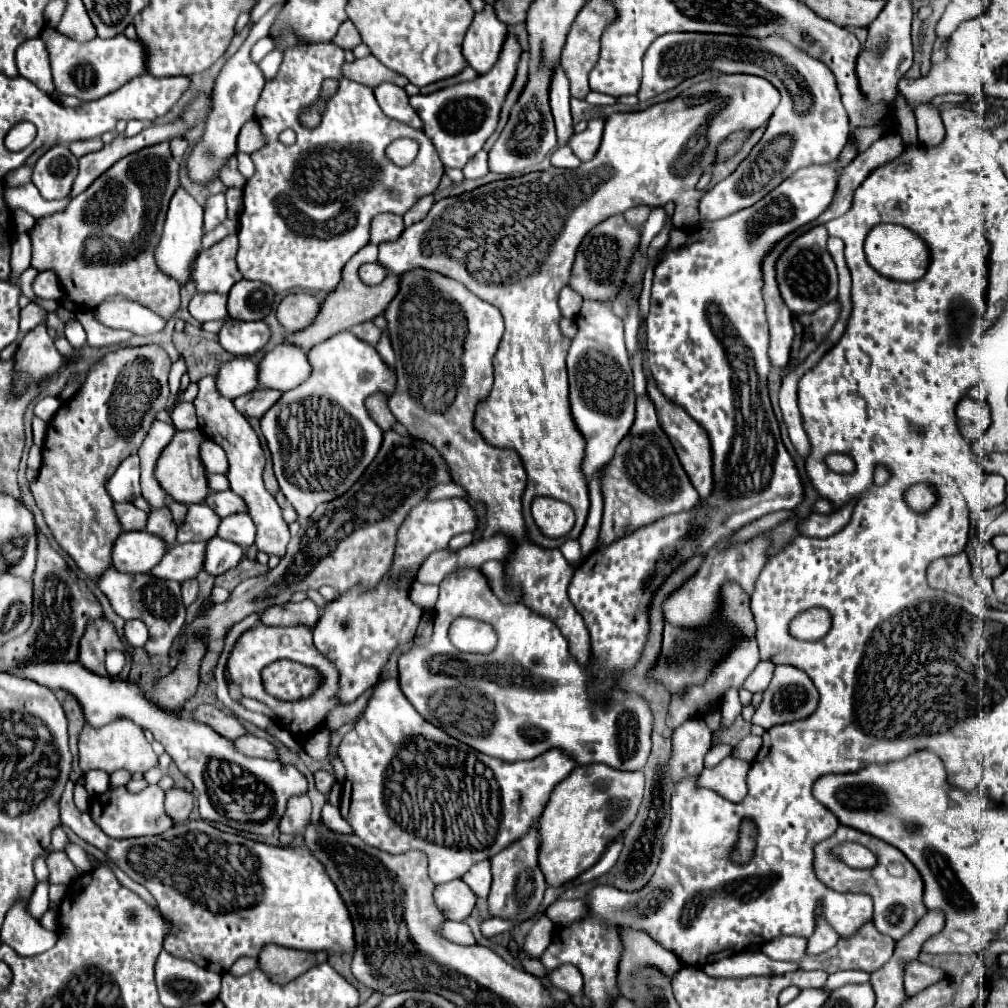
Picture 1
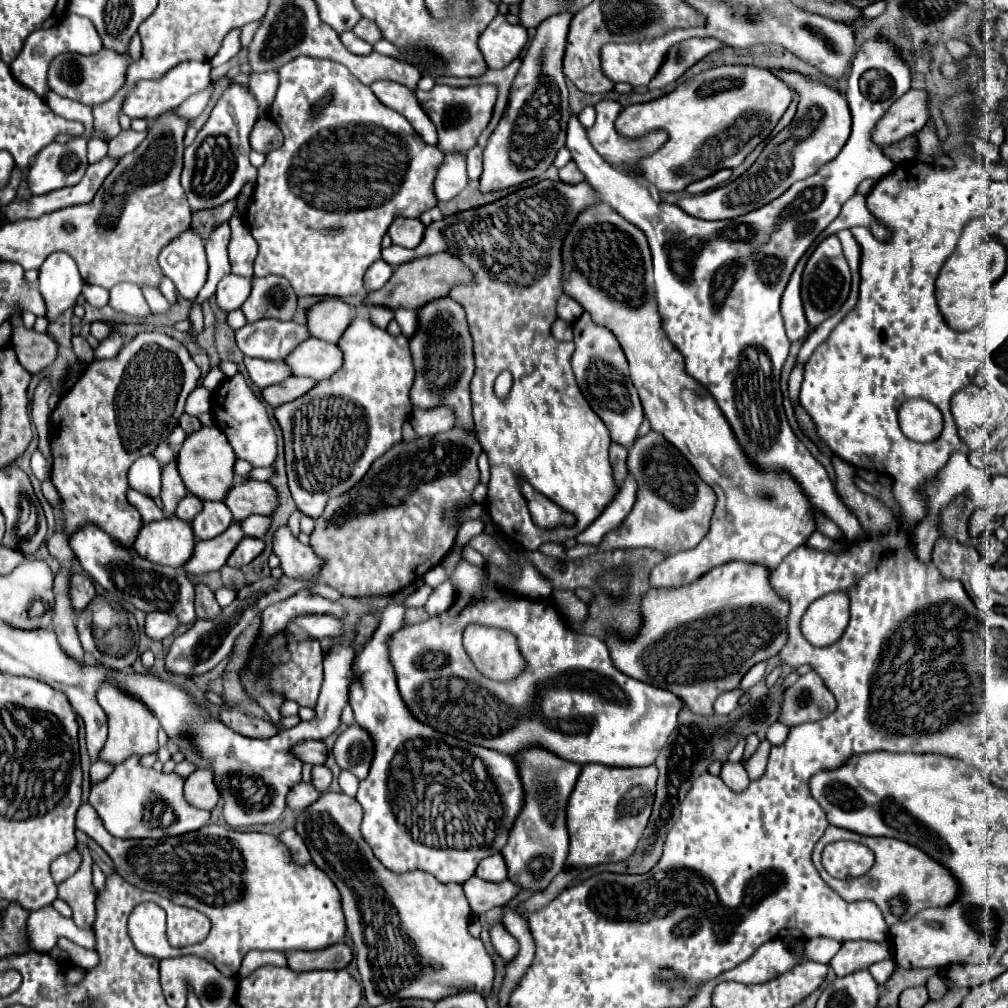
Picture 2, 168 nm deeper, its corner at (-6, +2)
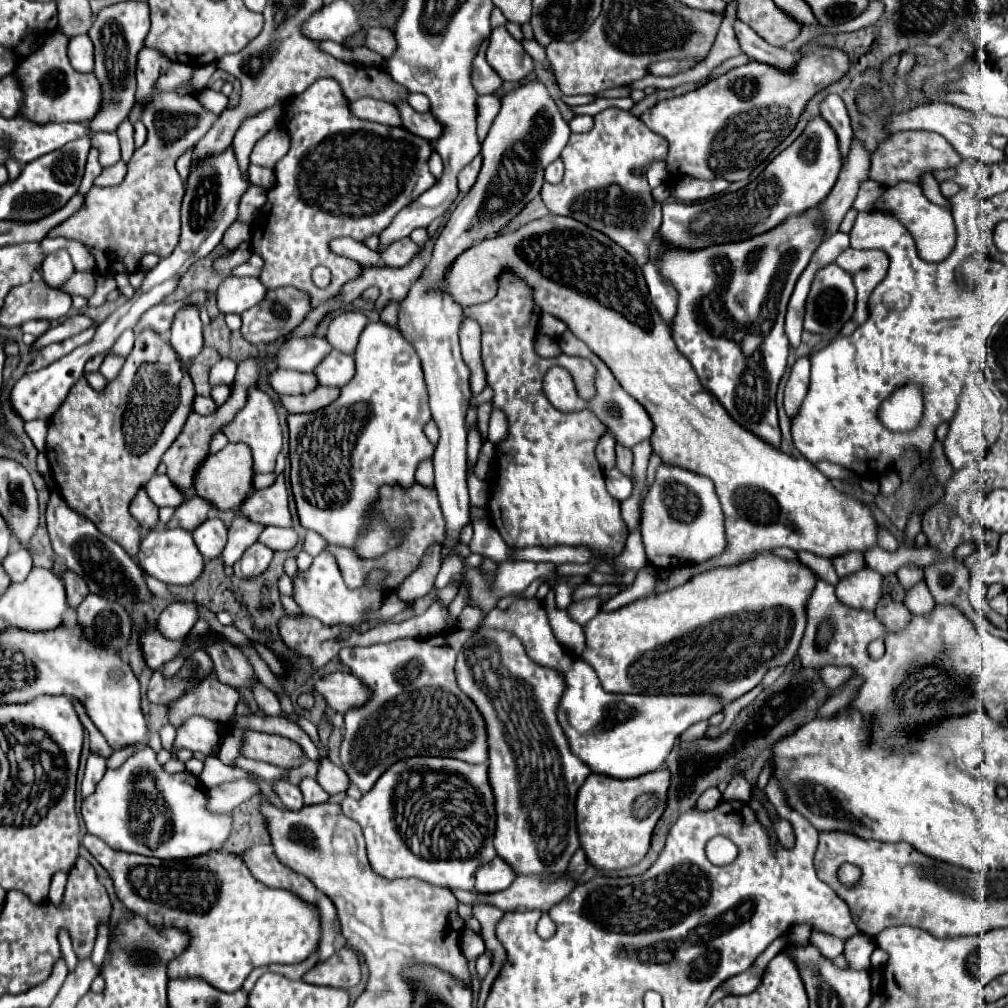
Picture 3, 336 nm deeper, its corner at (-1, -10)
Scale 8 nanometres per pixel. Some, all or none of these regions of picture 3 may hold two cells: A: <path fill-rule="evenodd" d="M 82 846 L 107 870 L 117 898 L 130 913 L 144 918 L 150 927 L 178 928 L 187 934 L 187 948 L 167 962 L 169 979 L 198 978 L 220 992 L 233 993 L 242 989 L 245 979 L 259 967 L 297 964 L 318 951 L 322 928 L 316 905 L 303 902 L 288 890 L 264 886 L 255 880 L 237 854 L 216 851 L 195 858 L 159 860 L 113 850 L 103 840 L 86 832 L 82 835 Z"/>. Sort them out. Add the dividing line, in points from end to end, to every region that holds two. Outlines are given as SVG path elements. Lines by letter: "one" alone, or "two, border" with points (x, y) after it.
A: one

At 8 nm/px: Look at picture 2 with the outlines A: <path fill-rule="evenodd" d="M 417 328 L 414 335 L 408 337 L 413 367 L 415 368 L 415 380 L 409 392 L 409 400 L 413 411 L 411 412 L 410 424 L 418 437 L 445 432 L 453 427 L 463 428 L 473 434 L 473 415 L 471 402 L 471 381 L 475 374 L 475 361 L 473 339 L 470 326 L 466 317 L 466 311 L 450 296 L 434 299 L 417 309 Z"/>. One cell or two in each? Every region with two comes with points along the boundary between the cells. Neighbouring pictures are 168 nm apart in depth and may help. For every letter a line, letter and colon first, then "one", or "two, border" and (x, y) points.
A: two, border (413, 410), (417, 408), (430, 409), (444, 405), (452, 410), (455, 426)

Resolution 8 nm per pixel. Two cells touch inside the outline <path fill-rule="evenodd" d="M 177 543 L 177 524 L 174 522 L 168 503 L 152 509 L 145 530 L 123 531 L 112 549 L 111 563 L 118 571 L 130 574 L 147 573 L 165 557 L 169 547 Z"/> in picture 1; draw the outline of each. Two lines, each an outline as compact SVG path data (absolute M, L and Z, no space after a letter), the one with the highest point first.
M168 503L151 510L145 530L159 535L169 547L177 543L177 524L173 520Z
M147 530L123 531L112 549L111 563L118 571L147 573L161 562L169 545Z

